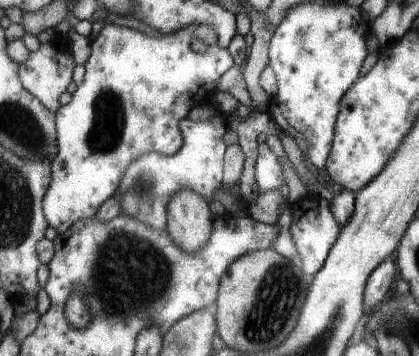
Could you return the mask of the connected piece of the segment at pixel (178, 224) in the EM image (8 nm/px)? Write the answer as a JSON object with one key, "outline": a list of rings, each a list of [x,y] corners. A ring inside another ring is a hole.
{"outline":[[[191,188],[180,190],[168,203],[167,233],[186,252],[202,250],[213,233],[206,199]]]}

